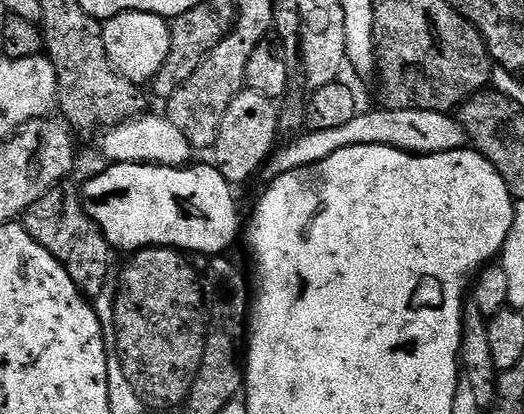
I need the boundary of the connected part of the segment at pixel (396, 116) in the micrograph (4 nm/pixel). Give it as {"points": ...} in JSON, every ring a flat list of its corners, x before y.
{"points":[[380,109,369,110,366,114,365,111,358,112,355,120,343,124,343,128,310,129,292,137,286,141,289,143,285,147,282,145,270,157,267,163,268,177,275,179,292,170,313,166,317,162,327,160,327,156,352,146,390,146,396,150,406,150,409,154,442,154,462,149,466,145,465,130,452,113,440,110]]}

